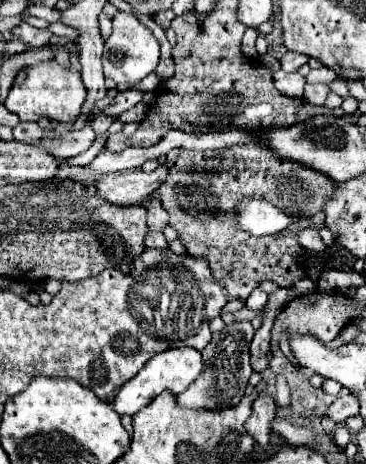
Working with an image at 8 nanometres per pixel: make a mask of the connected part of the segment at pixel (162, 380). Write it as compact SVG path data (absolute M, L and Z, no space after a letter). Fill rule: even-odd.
M178 347L178 349L166 349L158 355L154 355L154 359L150 359L146 363L146 367L142 367L142 371L138 371L138 375L134 379L130 379L128 383L124 383L114 399L114 409L118 415L136 415L140 409L144 409L146 405L150 405L154 401L156 395L160 395L164 389L170 389L172 393L182 393L186 391L186 387L202 373L202 355L198 349L192 347Z

